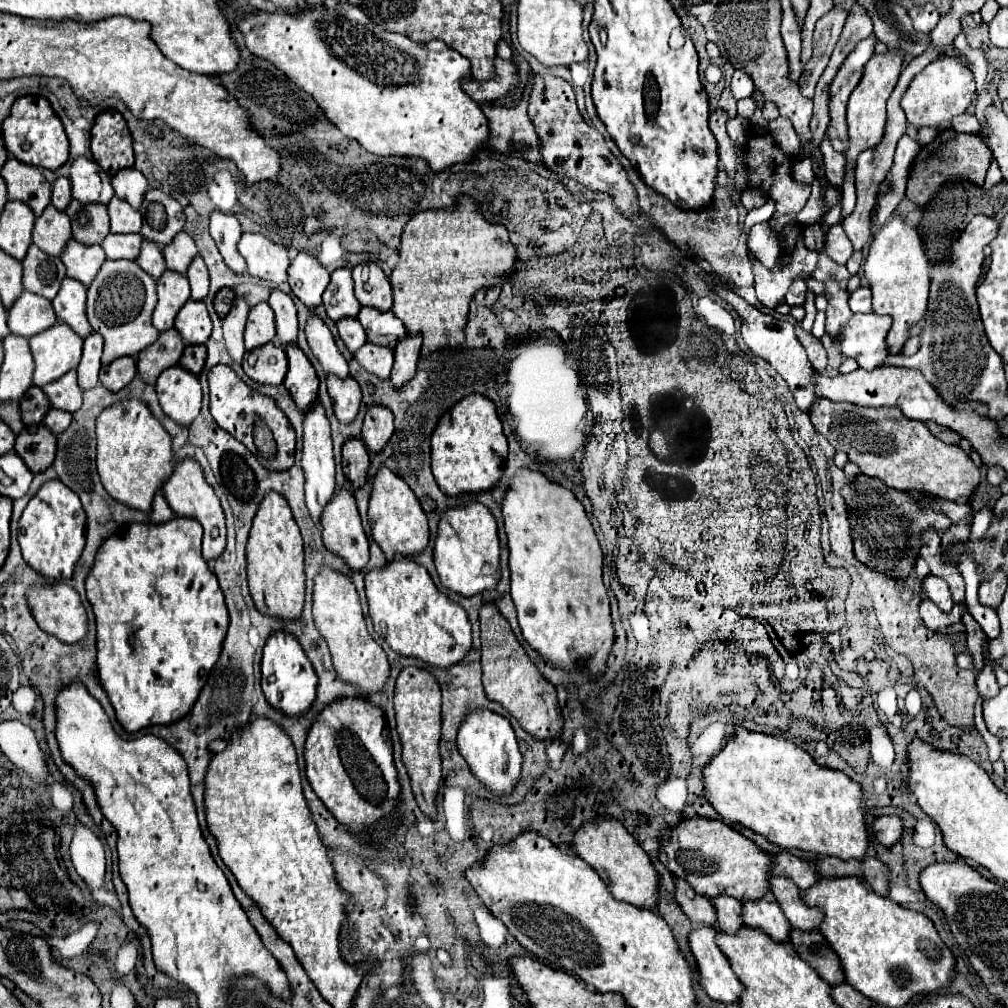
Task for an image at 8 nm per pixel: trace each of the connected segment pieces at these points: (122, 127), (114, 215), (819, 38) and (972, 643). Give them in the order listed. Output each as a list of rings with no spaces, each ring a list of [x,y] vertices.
[[[109,109],[95,119],[91,129],[91,153],[107,175],[117,175],[117,171],[133,167],[131,133],[125,119],[115,109]]]
[[[113,197],[107,205],[111,217],[111,233],[139,233],[141,229],[141,213],[131,209],[129,203]]]
[[[835,7],[831,9],[827,15],[823,15],[817,25],[815,25],[815,33],[813,33],[813,57],[805,67],[803,77],[799,79],[799,87],[801,87],[801,95],[813,99],[817,81],[823,73],[823,69],[827,67],[827,61],[831,57],[831,51],[841,35],[841,23],[843,21],[843,9]]]
[[[965,609],[965,615],[963,615],[963,623],[965,623],[967,631],[969,631],[969,637],[967,637],[967,651],[969,651],[969,655],[973,657],[973,669],[979,671],[985,664],[983,641],[981,641],[983,633],[981,633],[981,627],[975,623],[975,619],[967,613],[967,609]]]

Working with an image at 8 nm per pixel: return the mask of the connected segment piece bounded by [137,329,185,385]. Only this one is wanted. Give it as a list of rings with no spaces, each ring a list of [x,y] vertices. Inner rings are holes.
[[[175,329],[161,333],[151,347],[147,347],[145,351],[141,351],[141,355],[137,355],[139,377],[145,383],[155,385],[157,375],[161,375],[165,367],[175,367],[179,363],[183,349],[185,349],[185,343]]]

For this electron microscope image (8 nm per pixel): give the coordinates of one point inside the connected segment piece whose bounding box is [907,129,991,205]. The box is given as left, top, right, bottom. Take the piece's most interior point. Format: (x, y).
(952, 153)

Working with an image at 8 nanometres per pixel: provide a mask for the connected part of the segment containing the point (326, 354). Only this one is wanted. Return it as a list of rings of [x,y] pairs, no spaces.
[[[311,315],[307,319],[307,325],[305,325],[305,333],[307,333],[307,343],[313,351],[313,355],[319,359],[323,371],[329,375],[337,375],[339,379],[347,379],[349,377],[349,367],[347,367],[347,361],[345,357],[339,353],[335,341],[333,341],[333,335],[329,331],[329,327],[317,317],[317,315]]]

